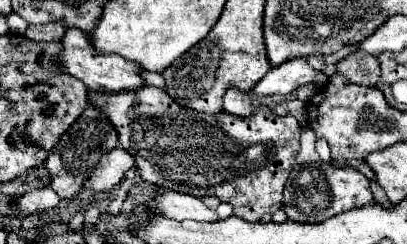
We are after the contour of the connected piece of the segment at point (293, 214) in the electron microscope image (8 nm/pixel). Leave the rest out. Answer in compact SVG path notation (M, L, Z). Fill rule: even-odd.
M305 128L301 134L301 148L295 158L291 176L283 192L285 214L293 222L319 222L329 216L337 216L351 208L361 208L363 204L373 204L375 198L369 188L369 180L351 166L337 168L331 162L323 162L315 152L315 134Z

